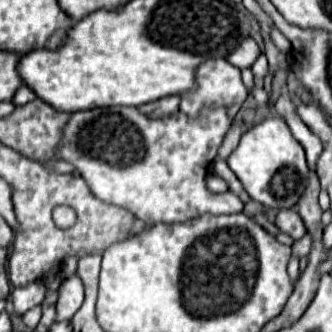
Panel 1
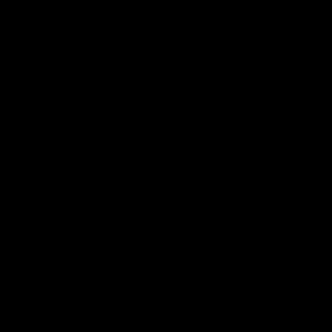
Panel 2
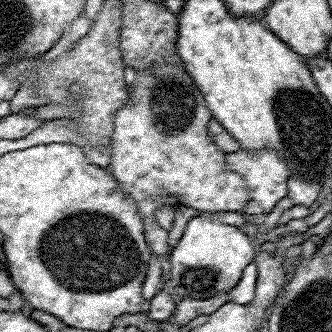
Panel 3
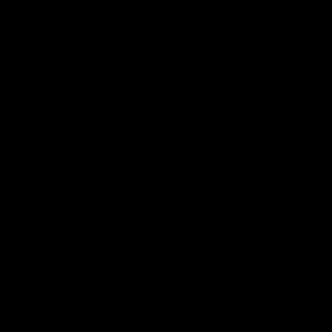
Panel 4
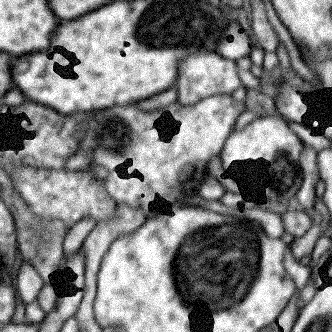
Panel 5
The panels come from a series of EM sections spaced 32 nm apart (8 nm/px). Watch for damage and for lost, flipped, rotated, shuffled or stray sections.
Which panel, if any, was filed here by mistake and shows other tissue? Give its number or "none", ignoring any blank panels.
none

